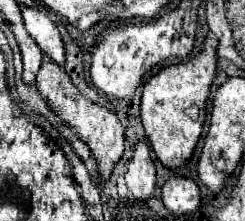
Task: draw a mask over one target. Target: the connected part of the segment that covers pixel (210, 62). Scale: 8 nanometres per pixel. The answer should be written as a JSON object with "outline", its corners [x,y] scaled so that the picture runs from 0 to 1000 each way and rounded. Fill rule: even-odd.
{"outline":[[[849,149],[800,258],[653,312],[637,339],[604,348],[580,403],[580,466],[571,466],[580,566],[637,710],[686,765],[727,765],[784,710],[808,620],[824,602],[833,538],[816,529],[833,511],[849,412],[882,339],[882,213],[890,213],[882,158]]]}

